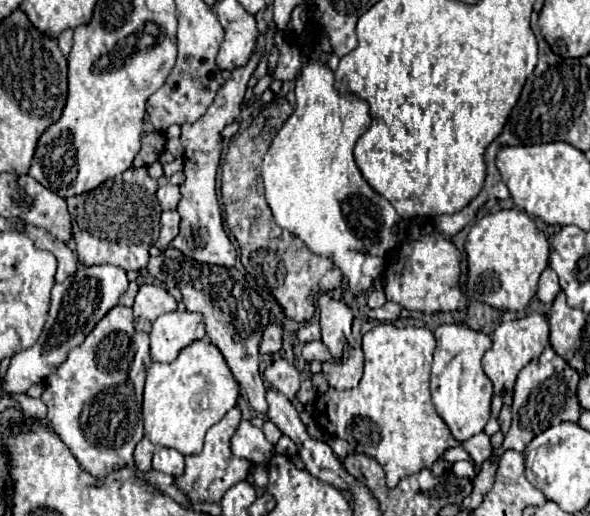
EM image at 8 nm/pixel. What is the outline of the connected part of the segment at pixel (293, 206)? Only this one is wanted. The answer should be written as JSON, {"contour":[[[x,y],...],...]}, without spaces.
{"contour":[[[306,62],[300,78],[296,80],[294,114],[278,130],[262,162],[264,196],[276,224],[298,236],[316,256],[331,258],[333,262],[341,250],[368,252],[370,256],[384,258],[398,244],[398,238],[394,236],[394,224],[400,220],[398,212],[362,178],[352,154],[356,140],[370,128],[370,122],[368,104],[362,98],[354,94],[340,96],[334,90],[334,72],[330,68],[322,62]]]}

